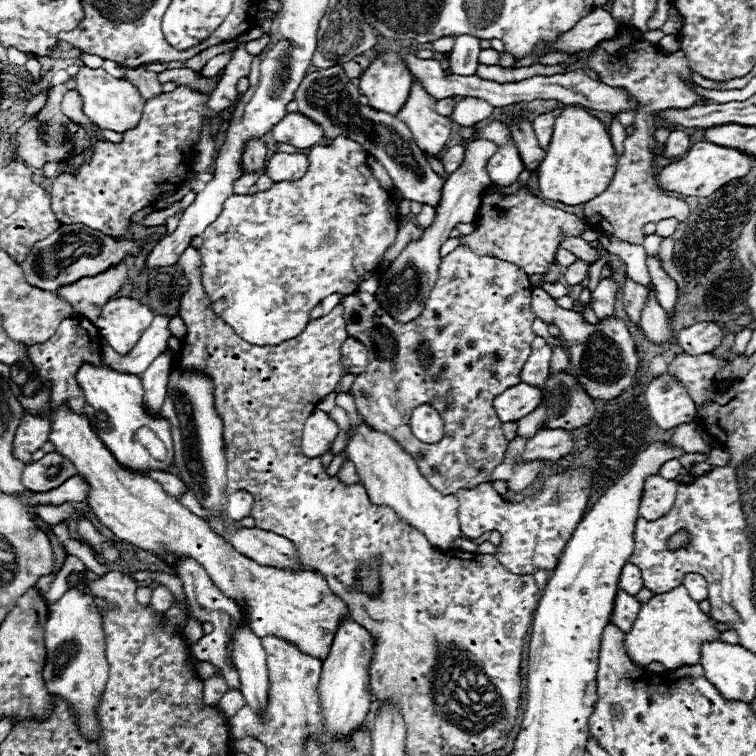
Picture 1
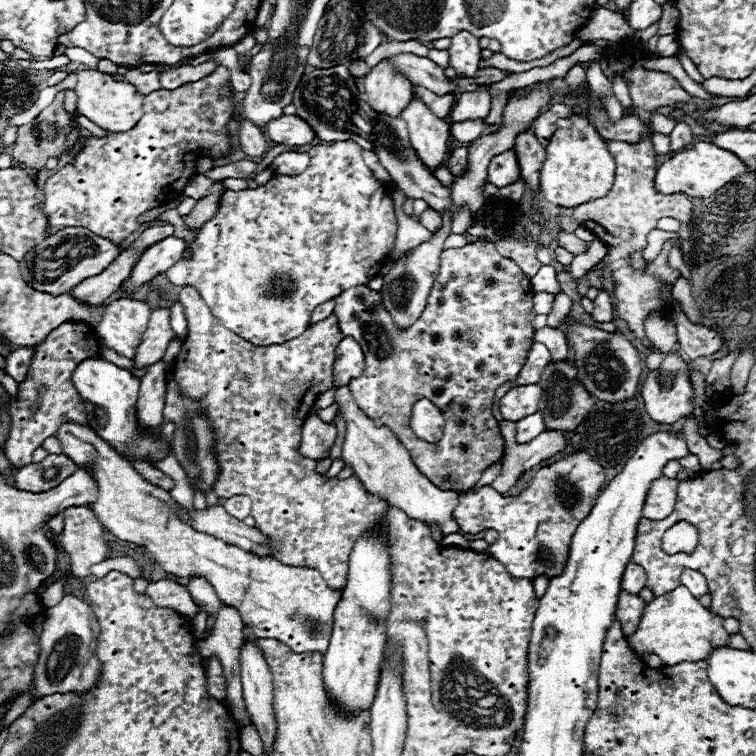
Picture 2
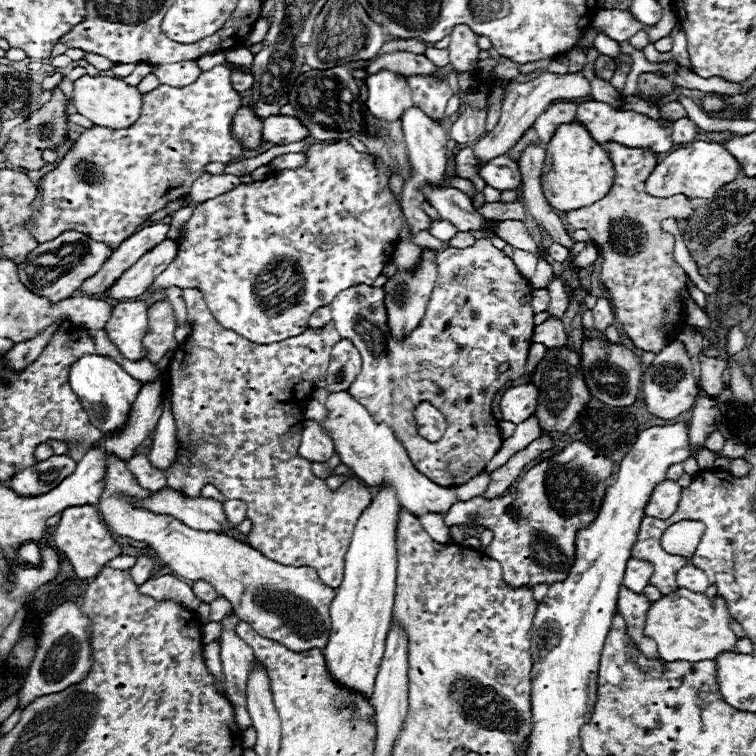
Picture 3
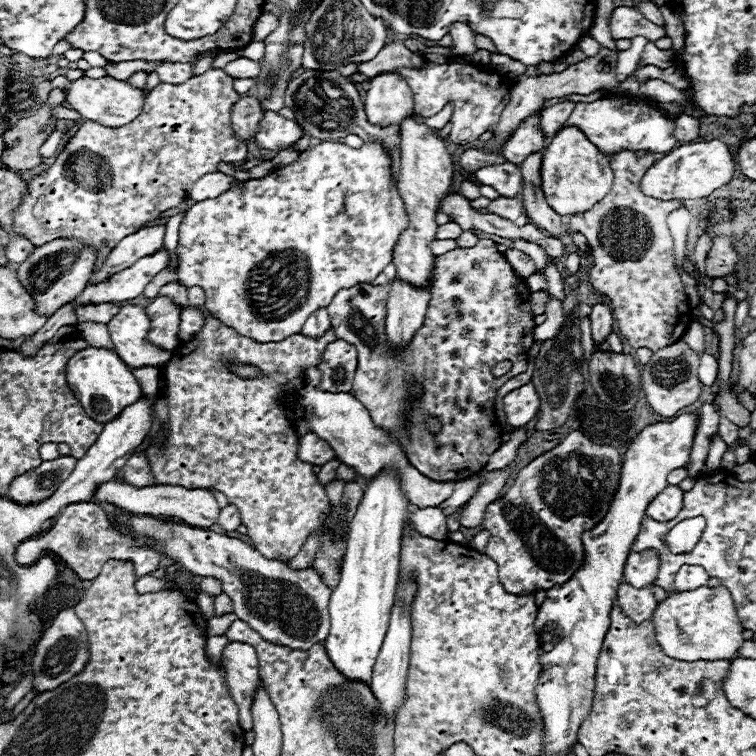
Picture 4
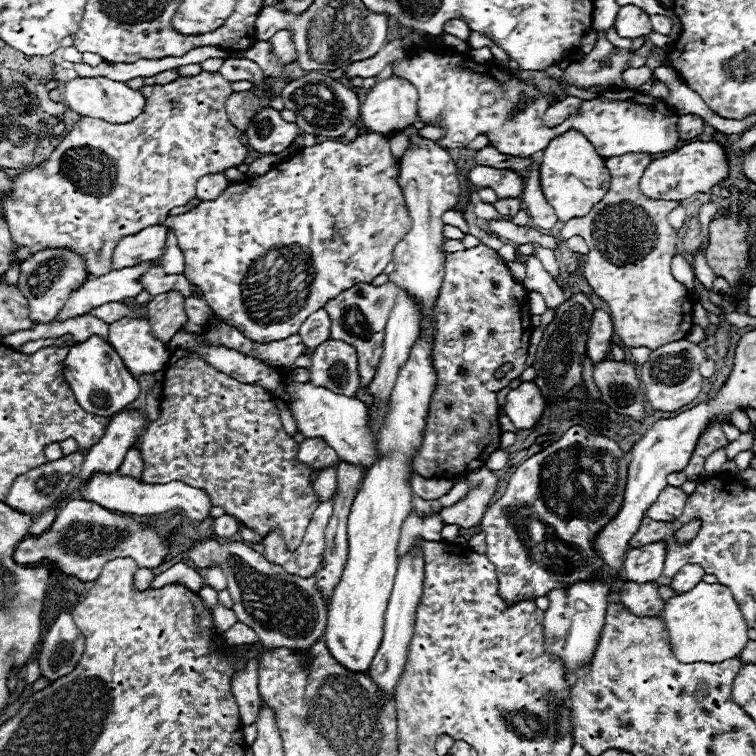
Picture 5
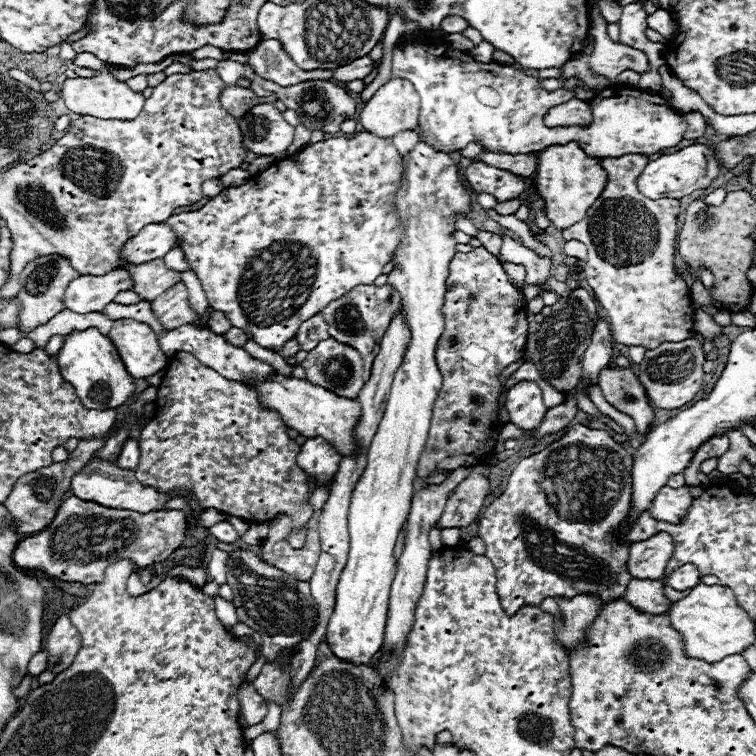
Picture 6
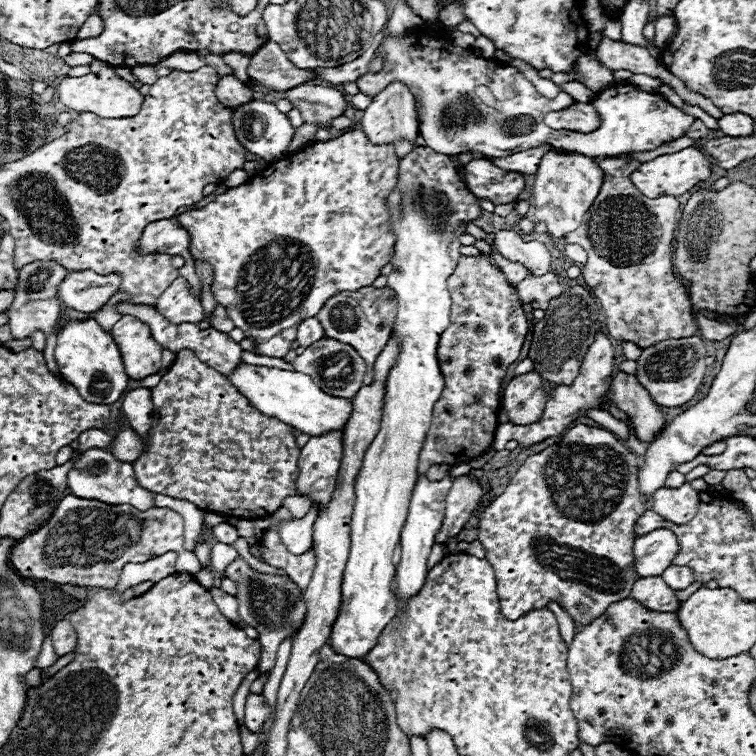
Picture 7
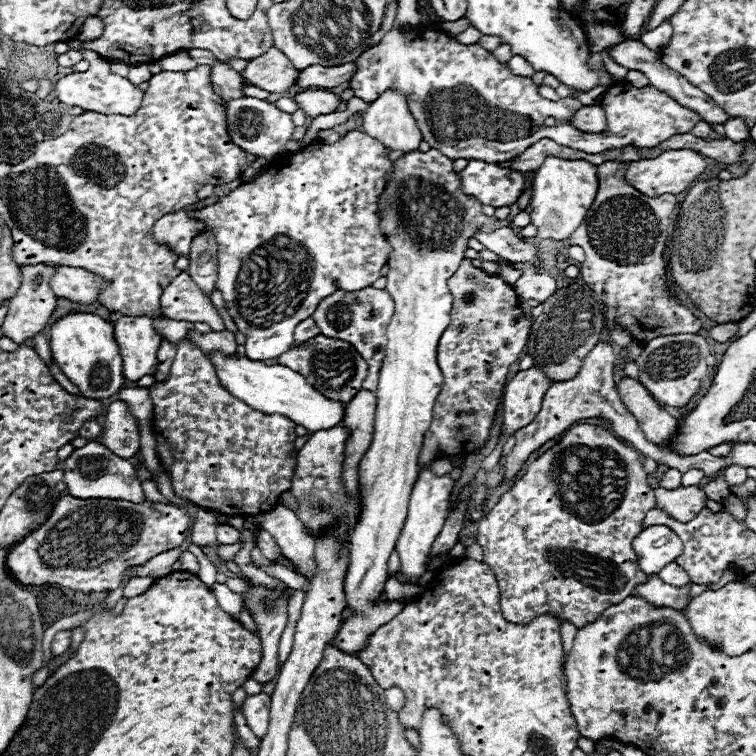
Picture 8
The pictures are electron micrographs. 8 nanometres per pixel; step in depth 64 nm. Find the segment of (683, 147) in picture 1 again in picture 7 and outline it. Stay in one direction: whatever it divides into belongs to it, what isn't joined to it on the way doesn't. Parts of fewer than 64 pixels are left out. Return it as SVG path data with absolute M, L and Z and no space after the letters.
M696 118L696 120L692 122L692 126L688 128L688 134L686 134L686 136L688 136L688 138L692 138L692 140L698 140L698 138L708 136L708 132L710 132L710 130L702 124L702 120L698 120L698 118Z

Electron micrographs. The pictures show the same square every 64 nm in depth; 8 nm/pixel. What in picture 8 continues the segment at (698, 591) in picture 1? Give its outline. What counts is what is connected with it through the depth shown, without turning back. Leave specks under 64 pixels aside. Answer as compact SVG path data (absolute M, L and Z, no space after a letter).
M676 562L666 564L666 566L658 572L658 578L660 578L662 582L668 582L670 586L686 586L686 584L690 582L688 572L686 572L682 566L678 566Z

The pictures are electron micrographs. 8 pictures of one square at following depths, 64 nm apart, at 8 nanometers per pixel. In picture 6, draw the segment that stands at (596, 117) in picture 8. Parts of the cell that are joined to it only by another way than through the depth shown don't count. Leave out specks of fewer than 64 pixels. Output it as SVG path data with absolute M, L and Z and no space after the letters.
M572 98L560 106L552 106L544 116L544 124L548 128L572 126L572 124L590 124L590 122L592 122L590 104L584 100L578 100L578 98Z

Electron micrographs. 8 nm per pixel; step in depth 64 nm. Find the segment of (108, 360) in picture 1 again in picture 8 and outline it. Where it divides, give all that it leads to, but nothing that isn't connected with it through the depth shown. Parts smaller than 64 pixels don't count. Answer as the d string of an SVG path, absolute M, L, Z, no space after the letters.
M182 272L160 296L160 310L170 320L184 322L206 322L212 330L224 330L224 324L214 308L214 304L202 294L196 282Z

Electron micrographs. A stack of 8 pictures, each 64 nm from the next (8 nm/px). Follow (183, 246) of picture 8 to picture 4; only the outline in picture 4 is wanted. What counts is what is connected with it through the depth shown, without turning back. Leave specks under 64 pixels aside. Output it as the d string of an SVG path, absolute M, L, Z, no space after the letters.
M164 224L144 226L136 234L130 234L124 240L120 240L118 246L104 260L102 268L98 272L94 272L94 276L90 278L88 284L104 282L110 276L118 274L120 270L132 266L136 260L140 260L140 258L144 258L144 256L154 254L156 250L160 250L162 242L164 242L164 230L166 230Z

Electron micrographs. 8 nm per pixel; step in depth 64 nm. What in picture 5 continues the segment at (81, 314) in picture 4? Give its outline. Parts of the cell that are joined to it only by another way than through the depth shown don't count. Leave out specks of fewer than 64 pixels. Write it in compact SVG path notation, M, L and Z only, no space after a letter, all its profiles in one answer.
M110 302L110 304L98 306L96 310L90 310L88 314L96 316L98 320L102 320L102 322L106 322L106 324L110 324L110 322L114 322L114 320L120 320L122 316L144 316L144 318L148 318L146 306L142 306L142 308L128 308L128 306L124 306L122 302Z

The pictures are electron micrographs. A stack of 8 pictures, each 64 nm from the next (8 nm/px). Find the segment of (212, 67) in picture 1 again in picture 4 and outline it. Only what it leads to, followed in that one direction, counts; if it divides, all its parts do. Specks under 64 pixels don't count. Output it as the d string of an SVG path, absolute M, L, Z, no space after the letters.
M166 62L166 64L158 66L154 72L160 76L160 82L180 84L194 76L192 70L194 70L192 62Z

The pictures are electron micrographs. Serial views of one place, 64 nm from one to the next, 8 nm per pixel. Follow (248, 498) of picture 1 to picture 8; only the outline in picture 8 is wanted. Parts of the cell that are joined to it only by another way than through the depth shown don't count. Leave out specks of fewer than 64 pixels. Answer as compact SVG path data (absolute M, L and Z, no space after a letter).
M218 524L216 526L216 538L220 544L232 544L240 540L240 532L228 524Z

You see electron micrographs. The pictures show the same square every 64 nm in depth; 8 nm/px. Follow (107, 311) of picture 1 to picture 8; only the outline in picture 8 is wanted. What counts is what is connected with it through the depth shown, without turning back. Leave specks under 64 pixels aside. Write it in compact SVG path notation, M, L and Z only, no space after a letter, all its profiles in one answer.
M122 316L114 324L114 338L122 354L122 372L126 380L136 382L156 372L160 336L154 332L150 318Z

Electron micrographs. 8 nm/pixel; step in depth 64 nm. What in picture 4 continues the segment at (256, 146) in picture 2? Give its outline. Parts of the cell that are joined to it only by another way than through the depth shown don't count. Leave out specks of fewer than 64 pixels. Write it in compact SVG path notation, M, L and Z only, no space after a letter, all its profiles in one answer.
M242 96L234 106L232 106L232 130L234 134L248 142L248 140L254 140L256 132L260 130L260 118L262 118L262 108L258 104L256 98L252 96Z

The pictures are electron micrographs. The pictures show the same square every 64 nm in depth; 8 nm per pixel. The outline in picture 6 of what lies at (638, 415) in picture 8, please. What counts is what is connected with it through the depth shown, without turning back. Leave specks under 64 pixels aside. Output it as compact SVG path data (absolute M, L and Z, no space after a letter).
M608 366L600 372L598 386L604 392L604 398L622 414L634 418L638 432L644 436L650 430L650 422L654 420L652 406L644 388L640 386L636 374L630 368Z

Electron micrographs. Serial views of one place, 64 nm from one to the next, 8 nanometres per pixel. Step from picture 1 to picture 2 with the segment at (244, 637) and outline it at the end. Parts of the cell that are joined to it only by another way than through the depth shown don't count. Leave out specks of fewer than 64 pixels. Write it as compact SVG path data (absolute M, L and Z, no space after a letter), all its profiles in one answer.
M244 640L240 648L240 678L246 710L264 742L266 754L270 754L276 736L272 712L272 674L256 642Z

